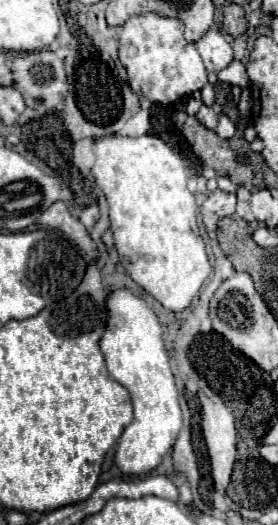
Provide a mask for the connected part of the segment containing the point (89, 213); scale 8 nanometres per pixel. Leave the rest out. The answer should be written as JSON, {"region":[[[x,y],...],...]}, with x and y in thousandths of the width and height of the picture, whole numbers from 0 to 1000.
{"region":[[[331,389],[331,392],[317,392],[317,396],[302,396],[295,404],[288,404],[288,423],[317,434],[317,438],[331,438],[331,430],[345,427],[345,419],[353,419],[353,389]]]}

